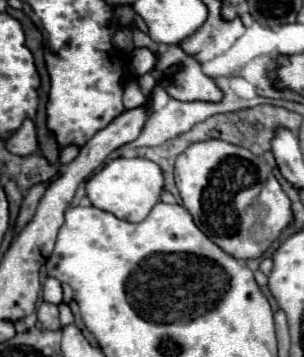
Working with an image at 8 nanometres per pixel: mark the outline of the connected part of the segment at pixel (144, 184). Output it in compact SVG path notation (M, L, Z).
M112 159L106 163L96 175L92 175L86 183L88 199L94 207L116 215L118 219L140 223L148 217L152 207L160 201L160 193L164 189L162 169L150 159Z

